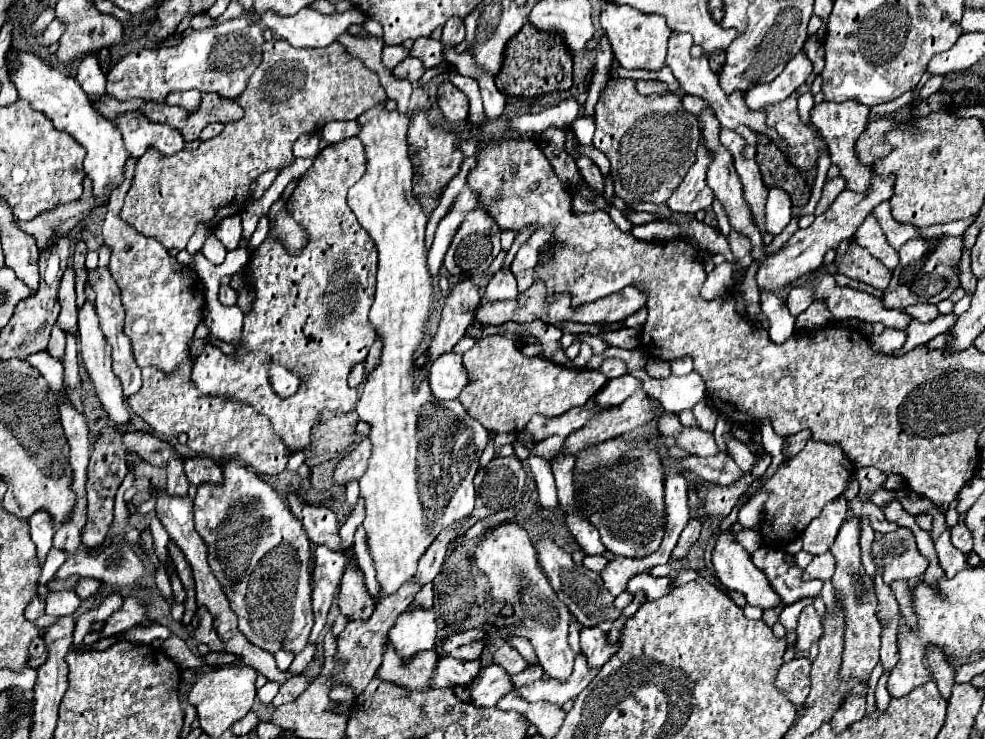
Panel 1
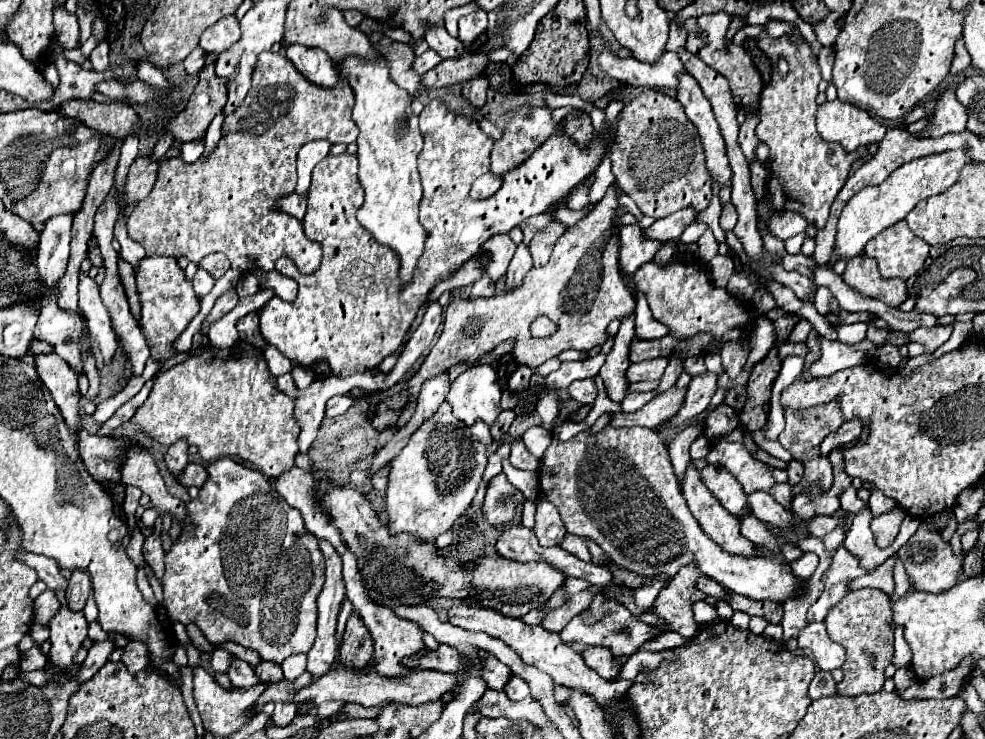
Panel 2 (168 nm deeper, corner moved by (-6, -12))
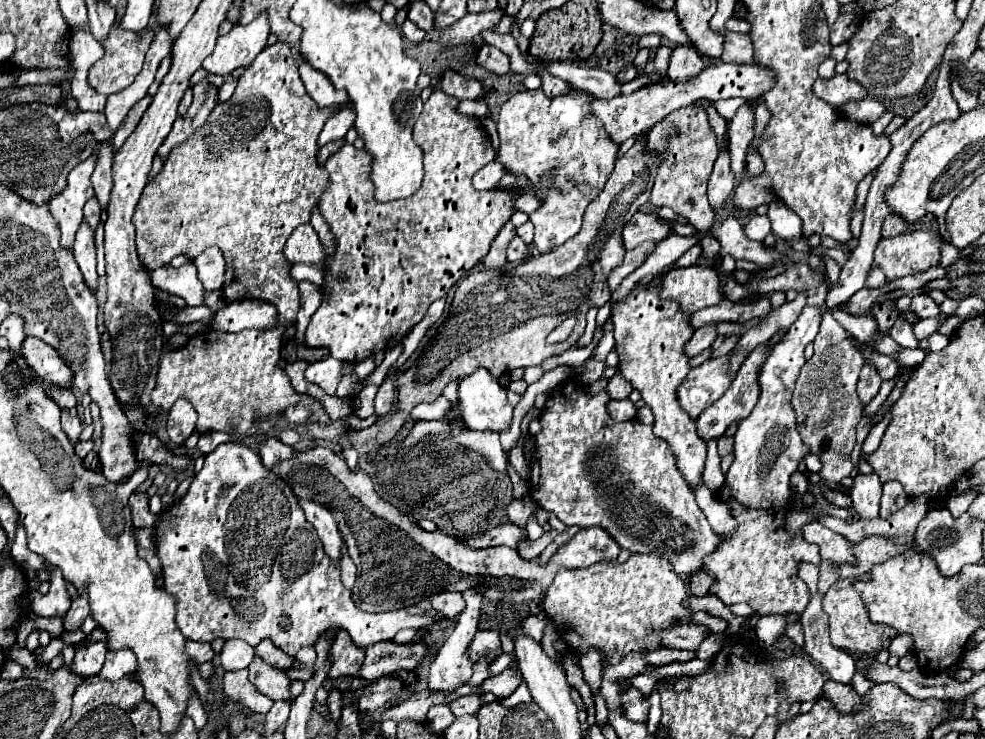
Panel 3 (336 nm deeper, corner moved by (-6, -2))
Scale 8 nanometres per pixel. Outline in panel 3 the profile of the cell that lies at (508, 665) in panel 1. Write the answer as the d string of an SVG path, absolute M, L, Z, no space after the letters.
M479 629L475 633L475 637L471 639L471 647L467 649L467 655L471 657L471 661L479 661L481 657L485 657L487 653L493 653L495 657L499 657L501 651L501 639L499 639L499 631L493 629Z

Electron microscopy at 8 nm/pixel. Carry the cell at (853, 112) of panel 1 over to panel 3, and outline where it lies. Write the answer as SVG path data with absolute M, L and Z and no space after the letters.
M847 73L843 75L833 75L831 79L817 79L815 85L813 85L813 93L827 101L829 105L833 107L841 107L843 103L851 101L851 99L863 99L867 97L867 91L857 83L857 81L851 81L847 77Z

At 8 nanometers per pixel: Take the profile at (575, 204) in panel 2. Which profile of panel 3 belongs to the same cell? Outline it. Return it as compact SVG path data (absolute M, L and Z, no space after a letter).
M575 87L557 97L547 97L543 91L521 91L509 97L499 111L497 133L501 147L497 161L511 173L525 173L535 185L541 185L541 177L551 179L547 193L539 195L541 207L529 215L531 223L535 225L535 245L539 253L547 253L579 233L587 205L601 193L615 167L619 145L611 141L609 133L603 129L603 123L591 115L591 101L593 99L587 93Z

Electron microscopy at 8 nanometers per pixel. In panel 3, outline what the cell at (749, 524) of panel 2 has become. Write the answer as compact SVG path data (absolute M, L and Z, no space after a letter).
M801 563L799 577L807 583L807 587L813 591L811 593L811 603L807 605L801 623L805 631L805 651L813 657L817 665L821 665L833 681L853 685L853 675L855 675L855 661L841 649L833 647L829 641L827 633L827 613L823 613L821 599L823 593L817 591L817 571L811 571L813 565Z

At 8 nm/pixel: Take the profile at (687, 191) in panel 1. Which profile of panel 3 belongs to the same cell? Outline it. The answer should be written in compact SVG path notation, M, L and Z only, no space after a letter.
M635 213L631 217L629 223L625 223L623 227L623 233L621 233L621 239L623 239L623 245L627 251L635 249L637 245L641 245L643 241L661 241L663 237L671 235L671 229L657 221L655 215L643 215L643 213Z

